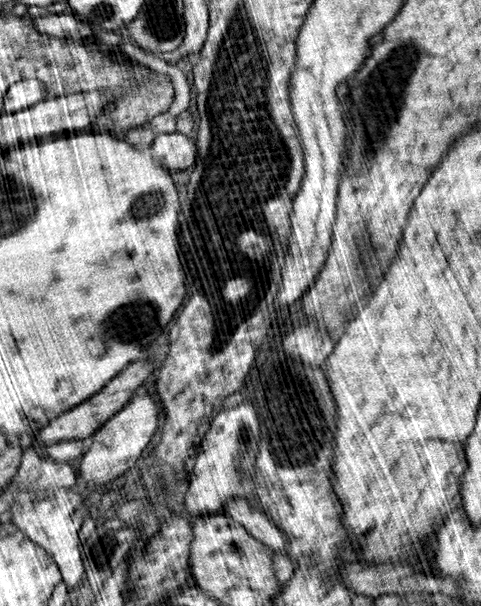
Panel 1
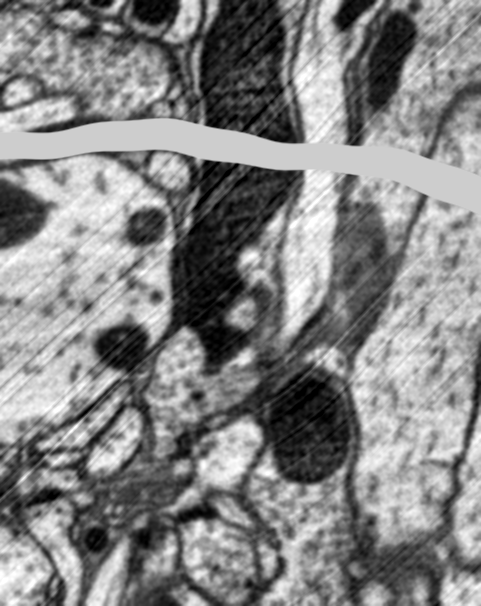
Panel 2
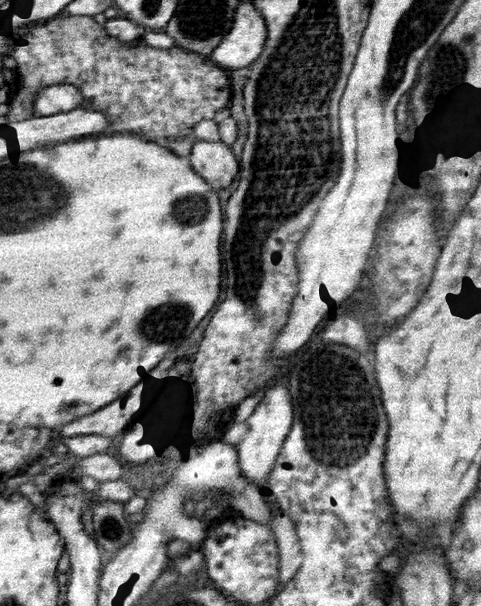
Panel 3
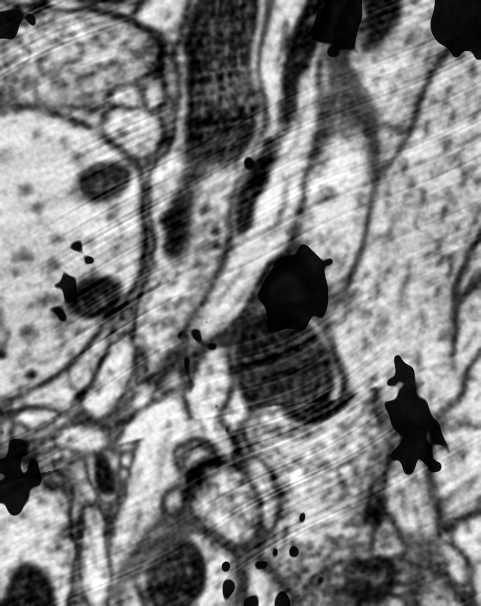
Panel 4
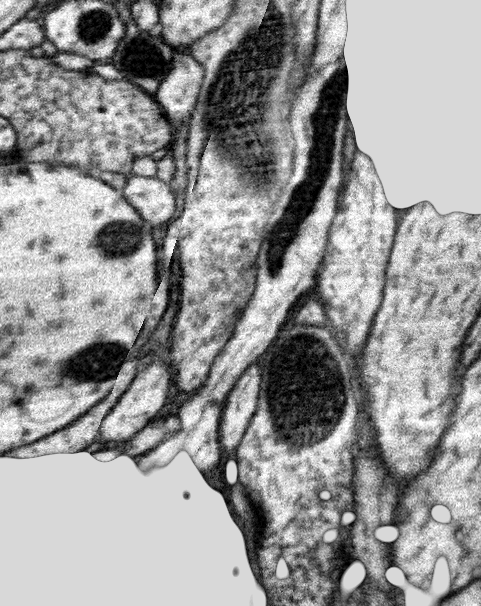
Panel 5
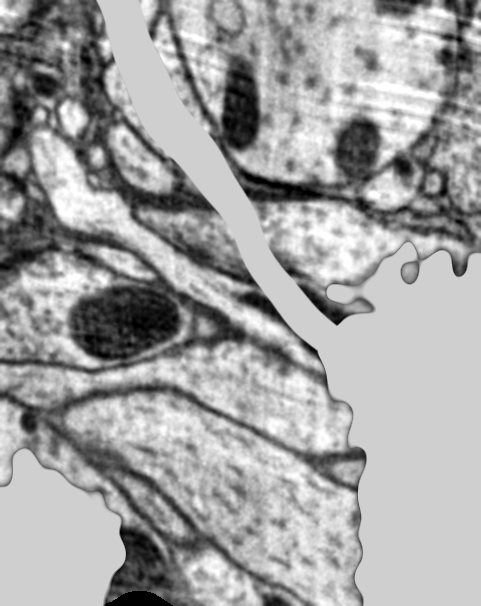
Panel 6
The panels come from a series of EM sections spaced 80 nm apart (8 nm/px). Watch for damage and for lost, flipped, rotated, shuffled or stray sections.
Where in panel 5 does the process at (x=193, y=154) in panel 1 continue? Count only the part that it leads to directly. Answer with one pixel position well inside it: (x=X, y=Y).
(x=152, y=197)

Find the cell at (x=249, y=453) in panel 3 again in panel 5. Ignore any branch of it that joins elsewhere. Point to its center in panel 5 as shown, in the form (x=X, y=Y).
(x=242, y=405)

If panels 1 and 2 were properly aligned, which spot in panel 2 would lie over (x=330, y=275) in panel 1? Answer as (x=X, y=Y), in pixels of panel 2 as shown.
(x=339, y=294)

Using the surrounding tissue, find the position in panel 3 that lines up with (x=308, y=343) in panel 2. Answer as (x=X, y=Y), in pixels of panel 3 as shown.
(x=331, y=327)

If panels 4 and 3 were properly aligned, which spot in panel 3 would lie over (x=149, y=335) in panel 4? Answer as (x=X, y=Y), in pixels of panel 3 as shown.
(x=210, y=369)

